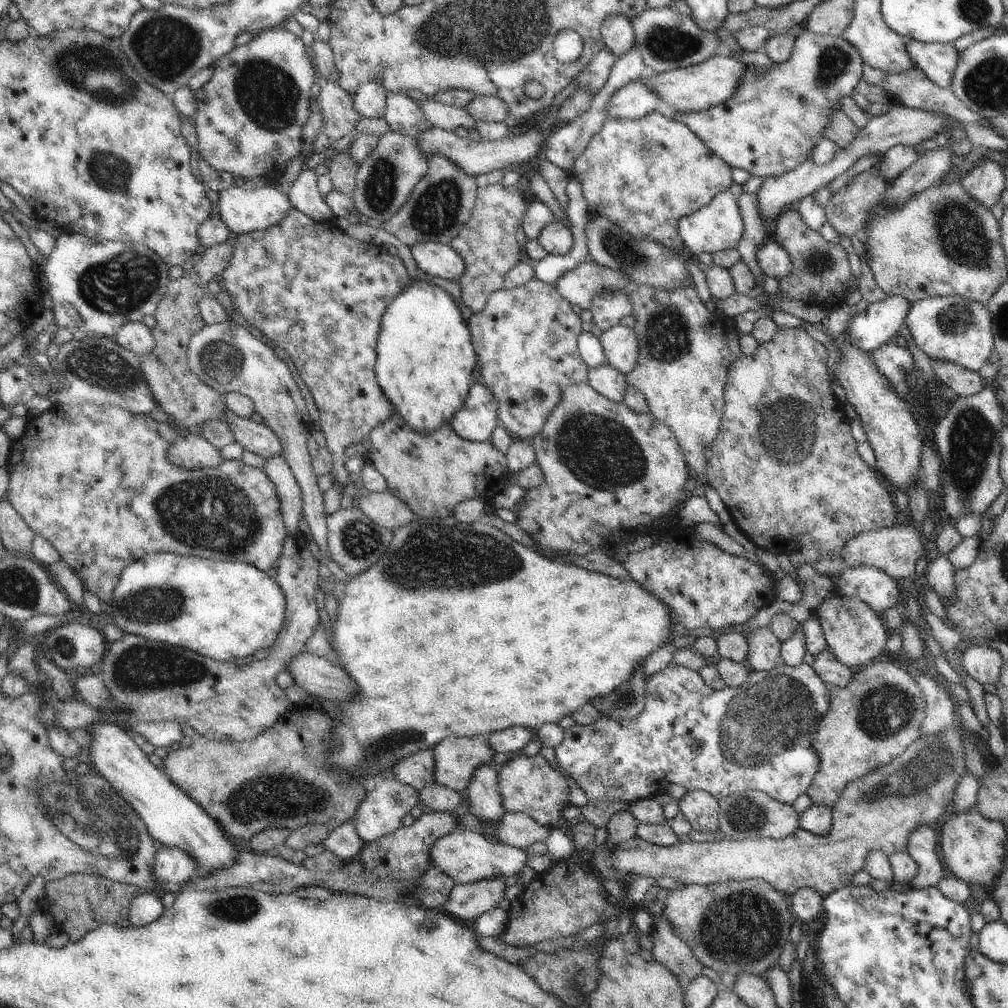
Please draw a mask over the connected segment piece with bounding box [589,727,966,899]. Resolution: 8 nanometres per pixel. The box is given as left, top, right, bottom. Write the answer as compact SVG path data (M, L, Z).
M950 727L939 737L916 740L892 762L872 769L873 772L866 775L864 779L849 782L832 808L832 828L826 836L816 836L799 827L794 834L777 841L756 837L750 840L734 840L721 835L710 842L676 842L664 847L650 844L636 835L617 844L615 848L608 841L602 842L593 850L589 863L604 879L614 881L624 880L630 874L636 874L638 878L654 878L654 880L670 876L670 878L678 878L686 883L697 885L711 885L730 879L737 881L760 879L783 893L787 899L802 887L815 888L826 898L834 891L851 884L852 876L863 869L864 860L870 851L882 851L888 856L898 851L906 851L910 833L913 833L914 828L923 824L939 826L950 809L955 788L961 781L965 768L964 737Z

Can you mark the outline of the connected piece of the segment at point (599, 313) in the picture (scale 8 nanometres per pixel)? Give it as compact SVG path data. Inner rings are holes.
M627 290L620 293L605 295L604 297L594 297L591 304L593 321L603 332L611 326L619 324L619 320L624 316L631 315L633 306L627 299Z

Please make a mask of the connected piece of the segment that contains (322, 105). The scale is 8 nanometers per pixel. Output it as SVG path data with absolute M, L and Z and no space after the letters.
M338 82L326 83L316 89L318 94L318 108L322 115L323 131L331 142L348 134L353 134L360 114L353 105L353 96L348 94Z

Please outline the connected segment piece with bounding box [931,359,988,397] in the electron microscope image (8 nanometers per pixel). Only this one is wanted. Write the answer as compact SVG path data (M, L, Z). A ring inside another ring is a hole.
M932 359L931 363L936 377L955 396L969 397L987 386L988 380L984 380L978 371L964 368L944 359Z

